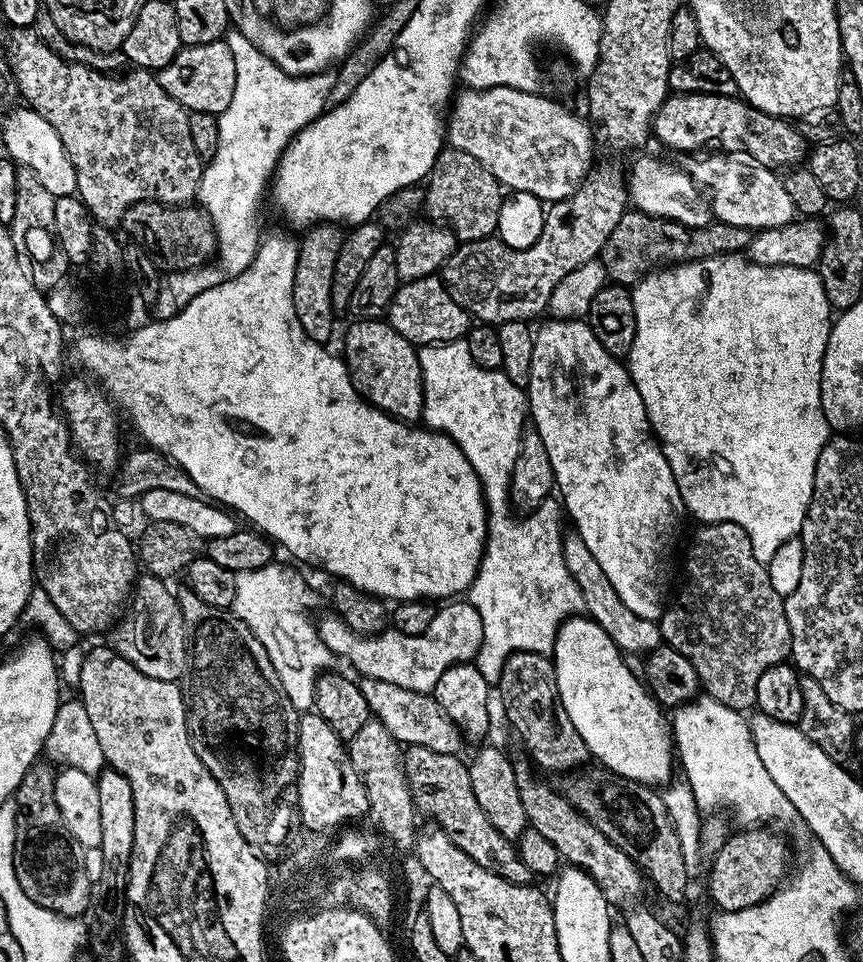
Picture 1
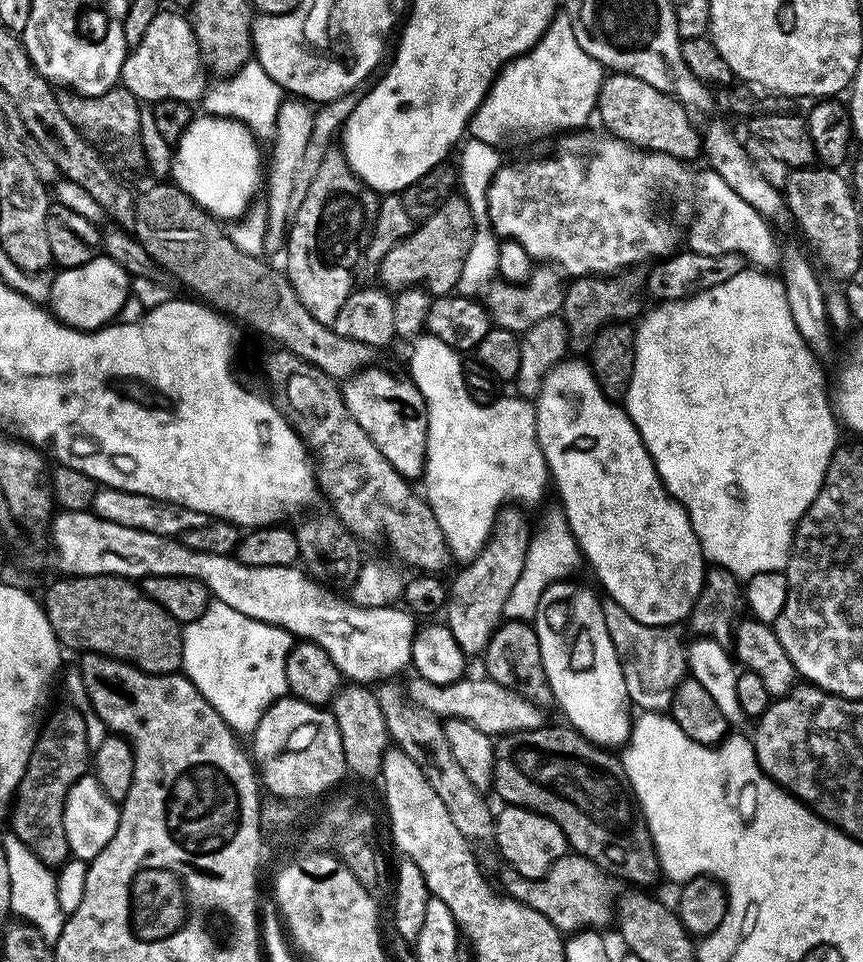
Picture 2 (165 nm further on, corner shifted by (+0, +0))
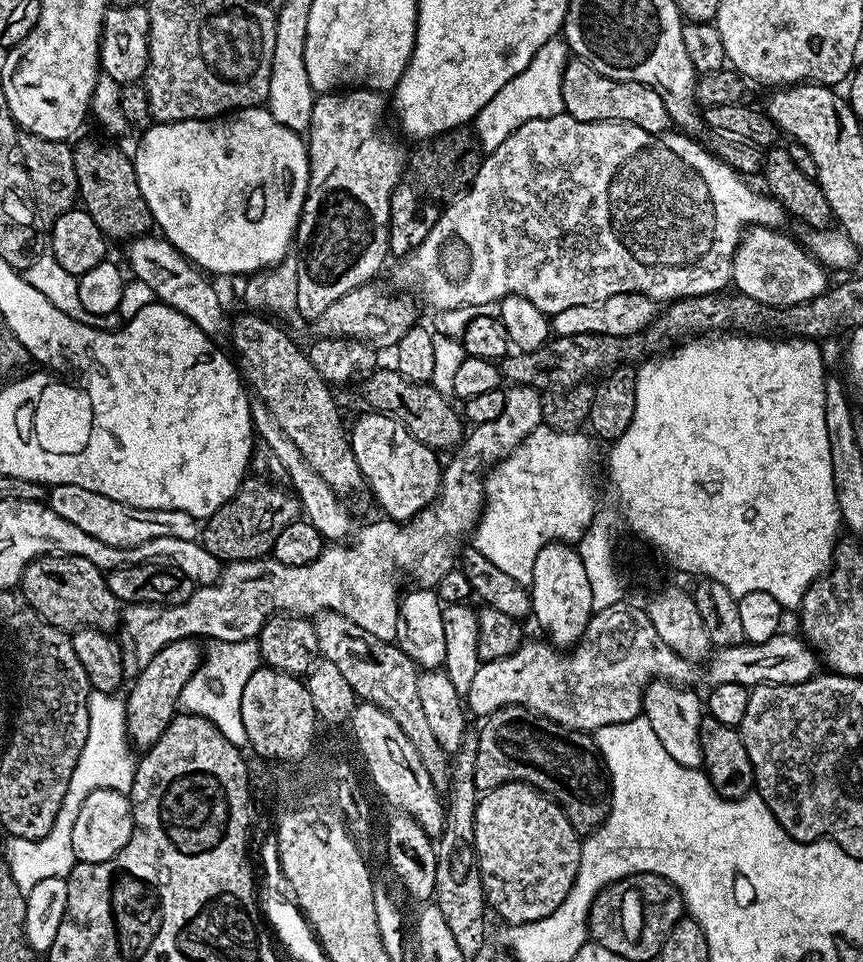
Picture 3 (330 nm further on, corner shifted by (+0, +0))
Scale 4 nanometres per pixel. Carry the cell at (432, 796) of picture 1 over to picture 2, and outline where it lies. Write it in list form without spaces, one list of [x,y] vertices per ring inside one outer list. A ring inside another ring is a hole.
[[[569,851],[558,858],[552,869],[538,880],[526,878],[518,874],[516,868],[507,866],[501,867],[499,872],[504,883],[503,891],[518,903],[538,910],[538,914],[545,916],[561,934],[578,933],[585,929],[604,930],[616,919],[617,881],[577,852]]]

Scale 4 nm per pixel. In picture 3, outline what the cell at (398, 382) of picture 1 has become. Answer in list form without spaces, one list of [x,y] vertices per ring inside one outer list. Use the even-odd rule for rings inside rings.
[[[375,410],[365,411],[365,416],[360,416],[356,420],[356,425],[350,428],[350,443],[352,453],[360,467],[360,473],[364,476],[367,491],[372,491],[376,495],[376,500],[380,503],[380,508],[385,517],[397,522],[407,522],[413,516],[417,516],[423,508],[427,508],[437,496],[440,495],[440,474],[442,471],[442,460],[439,460],[437,453],[433,449],[427,448],[406,426],[402,426],[400,420],[389,416],[387,412]]]

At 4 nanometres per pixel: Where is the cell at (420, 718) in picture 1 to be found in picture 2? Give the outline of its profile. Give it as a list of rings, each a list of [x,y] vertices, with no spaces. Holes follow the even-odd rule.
[[[413,675],[411,679],[412,681],[406,684],[408,697],[419,708],[441,721],[465,720],[493,738],[507,736],[509,732],[529,732],[535,728],[545,727],[545,709],[541,705],[532,703],[512,688],[502,686],[493,680],[465,678],[453,684],[439,684],[418,675]]]

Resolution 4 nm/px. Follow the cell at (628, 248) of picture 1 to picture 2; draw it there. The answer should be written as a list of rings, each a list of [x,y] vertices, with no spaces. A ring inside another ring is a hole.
[[[625,270],[619,274],[609,274],[607,276],[580,276],[567,285],[564,293],[562,315],[565,324],[568,326],[568,334],[573,345],[591,345],[607,324],[627,321],[632,318],[628,316],[634,315],[636,311],[638,311],[637,313],[641,311],[640,304],[636,299],[639,298],[640,292],[642,296],[642,289],[645,287],[646,280],[643,275],[639,276],[638,273],[639,271],[636,270]]]

